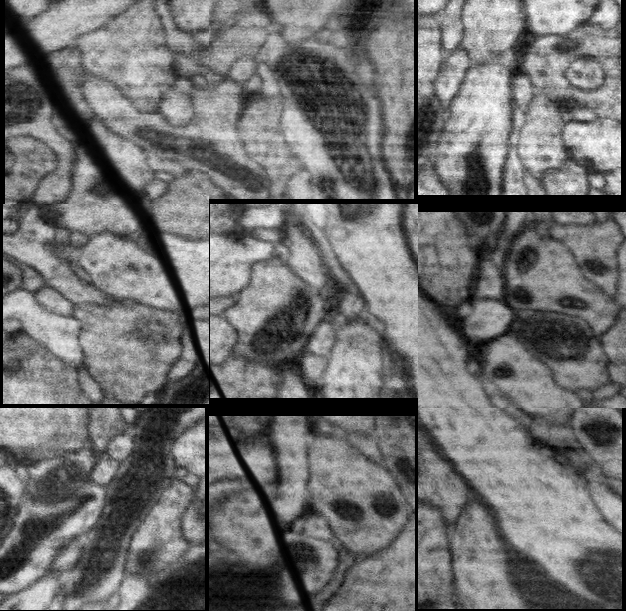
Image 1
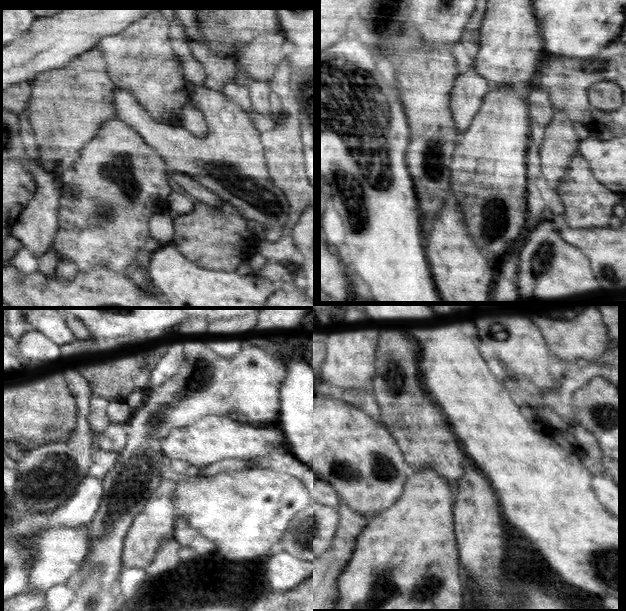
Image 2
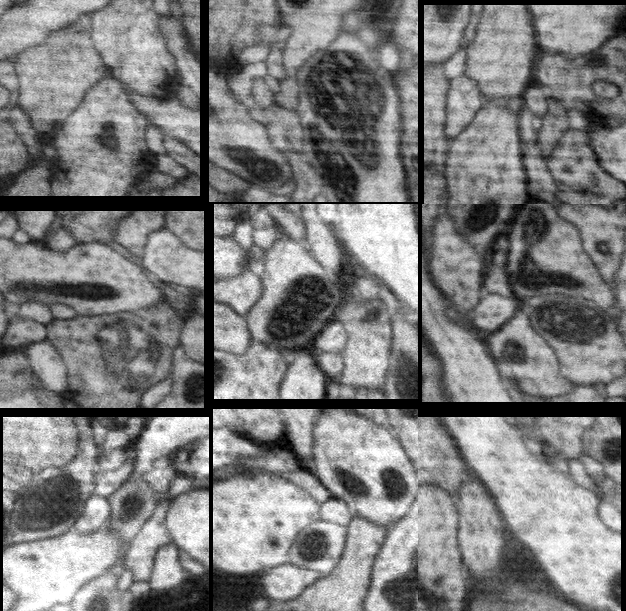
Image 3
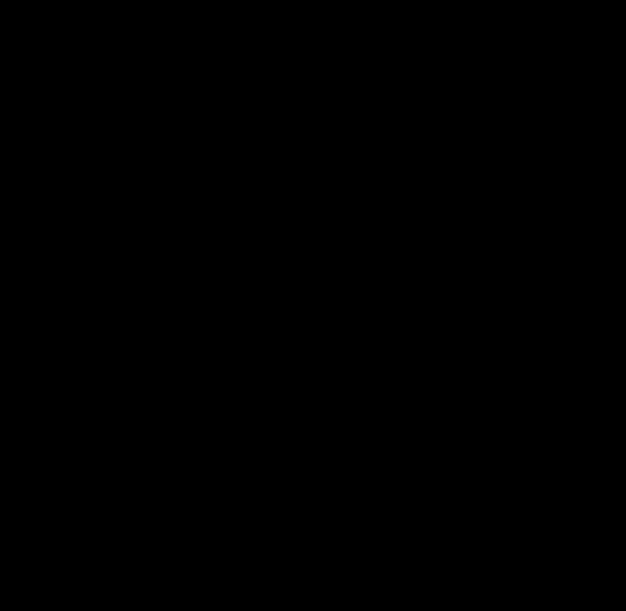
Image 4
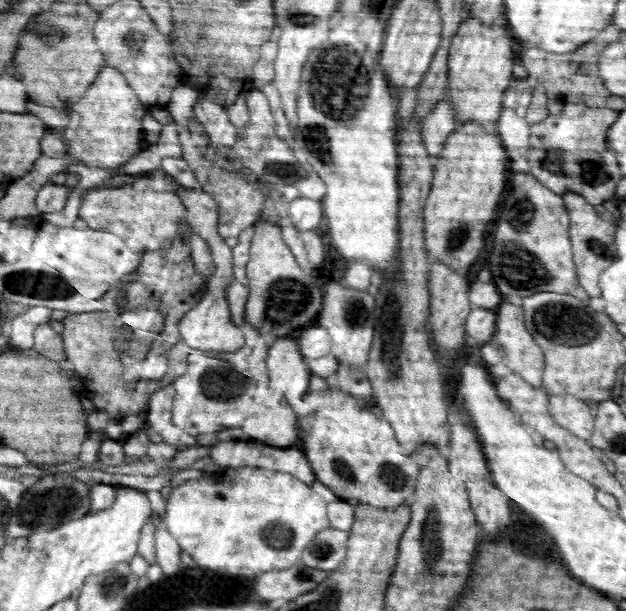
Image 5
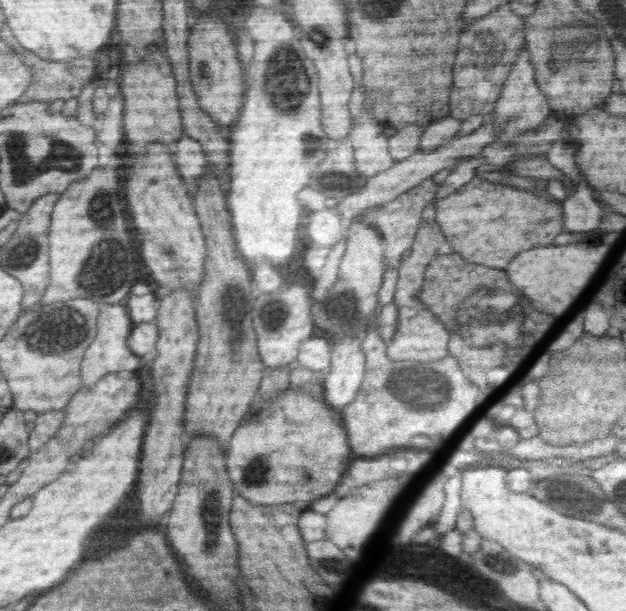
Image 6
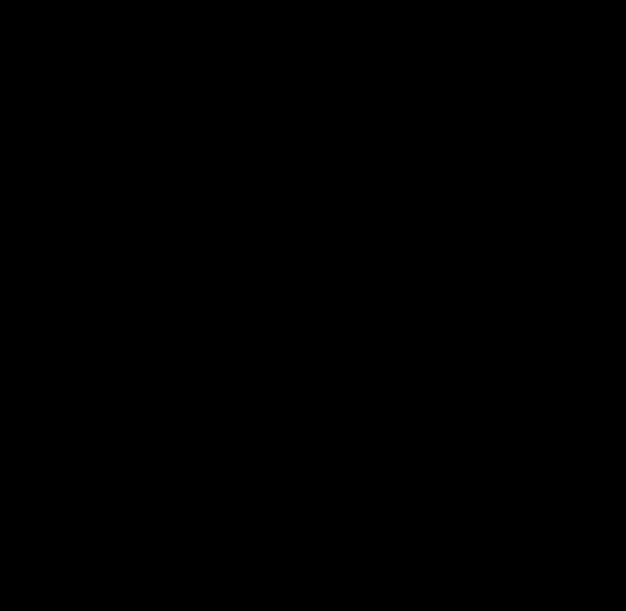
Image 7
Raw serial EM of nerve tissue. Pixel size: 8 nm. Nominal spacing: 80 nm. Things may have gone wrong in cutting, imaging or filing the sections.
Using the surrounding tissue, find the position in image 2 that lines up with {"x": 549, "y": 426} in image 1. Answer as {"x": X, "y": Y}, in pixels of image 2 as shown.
{"x": 547, "y": 404}

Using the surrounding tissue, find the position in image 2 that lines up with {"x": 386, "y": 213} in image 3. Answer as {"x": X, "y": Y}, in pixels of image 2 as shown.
{"x": 391, "y": 232}

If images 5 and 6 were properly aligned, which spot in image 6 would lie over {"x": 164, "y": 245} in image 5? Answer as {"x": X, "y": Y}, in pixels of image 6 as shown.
{"x": 469, "y": 260}

